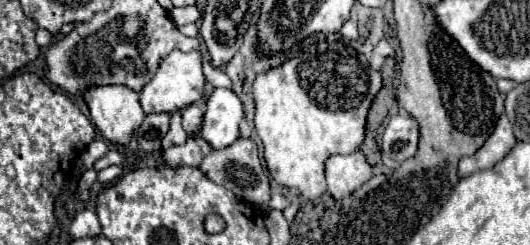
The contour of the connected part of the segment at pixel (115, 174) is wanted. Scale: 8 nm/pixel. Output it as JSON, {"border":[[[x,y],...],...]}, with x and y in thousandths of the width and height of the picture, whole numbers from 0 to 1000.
{"border":[[[211,673],[185,702],[183,739],[192,751],[208,751],[215,743],[228,714],[228,706],[228,682],[221,673]]]}

